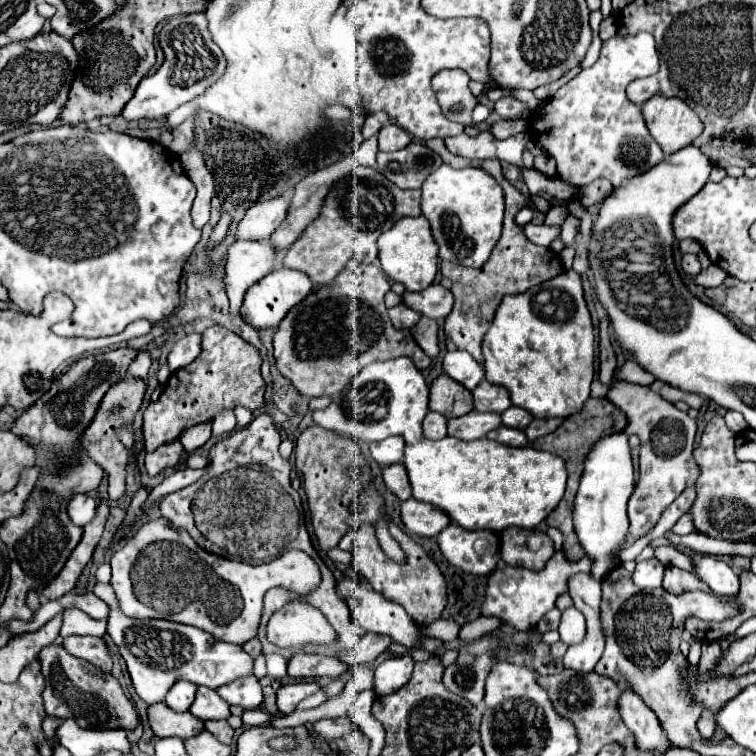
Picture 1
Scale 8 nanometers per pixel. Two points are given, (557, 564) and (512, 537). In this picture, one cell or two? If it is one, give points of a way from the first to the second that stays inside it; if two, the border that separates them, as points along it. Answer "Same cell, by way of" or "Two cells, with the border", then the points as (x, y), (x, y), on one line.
Two cells, with the border (508, 565), (521, 568), (530, 568), (539, 571), (545, 567), (546, 561), (549, 560), (549, 558), (553, 556), (553, 554), (556, 552)

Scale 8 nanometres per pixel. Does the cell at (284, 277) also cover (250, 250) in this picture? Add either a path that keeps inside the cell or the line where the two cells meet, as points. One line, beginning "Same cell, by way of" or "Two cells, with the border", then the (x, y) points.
Two cells, with the border (241, 317), (240, 309), (243, 307), (245, 292), (269, 272), (273, 272), (273, 270), (281, 266)

